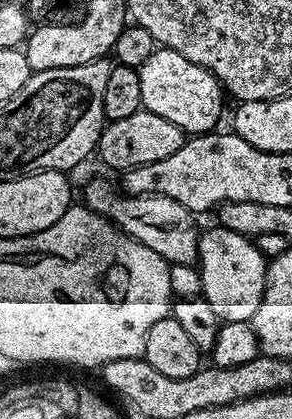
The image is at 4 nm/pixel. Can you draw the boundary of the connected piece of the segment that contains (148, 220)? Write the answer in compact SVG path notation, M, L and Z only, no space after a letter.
M92 177L84 185L84 208L112 222L120 232L132 237L138 243L158 251L169 265L196 265L196 252L200 246L197 218L182 203L166 199L162 195L138 195L133 197L118 191L104 177Z

